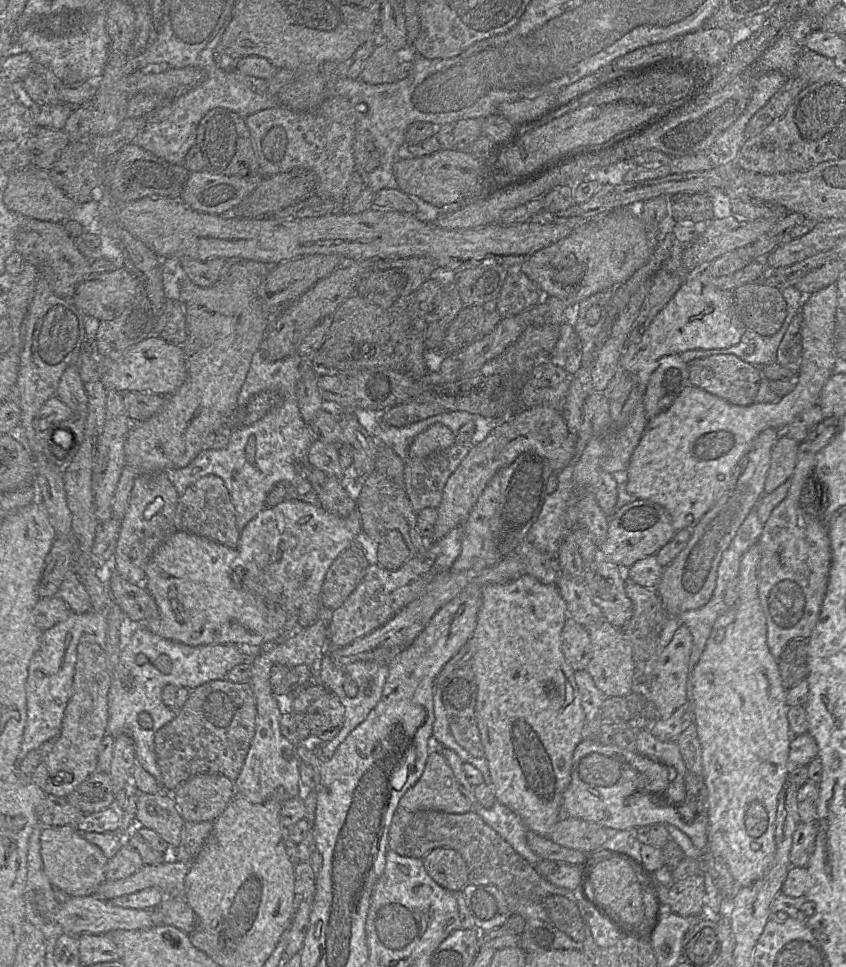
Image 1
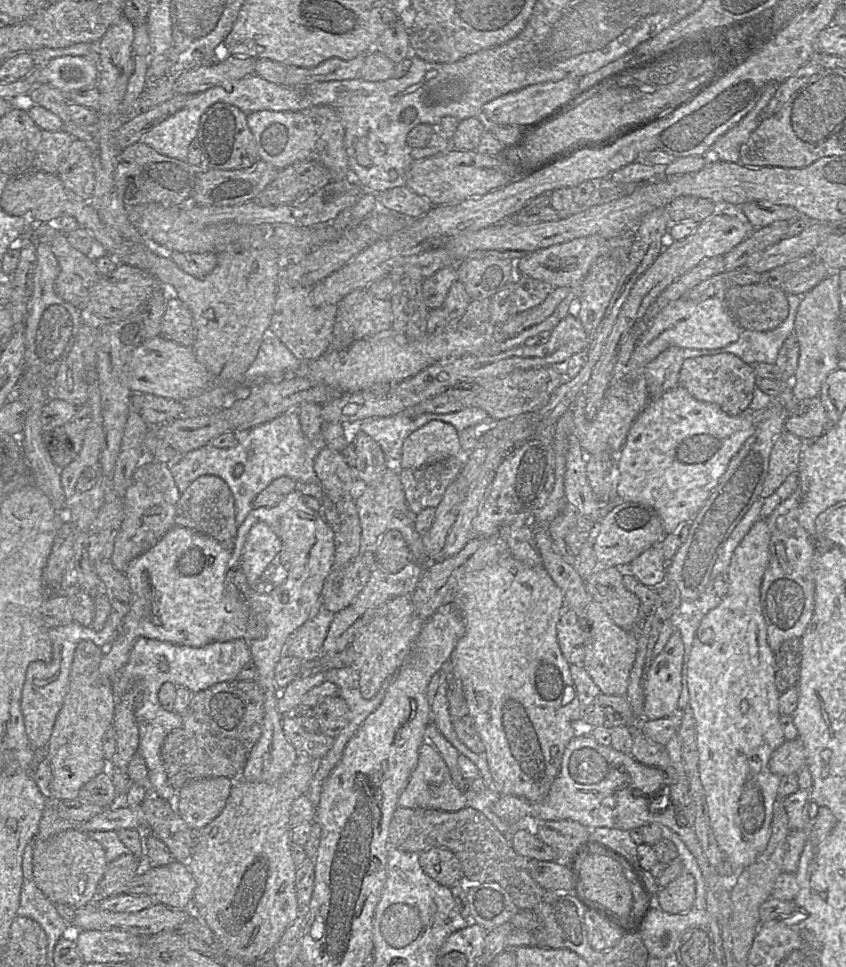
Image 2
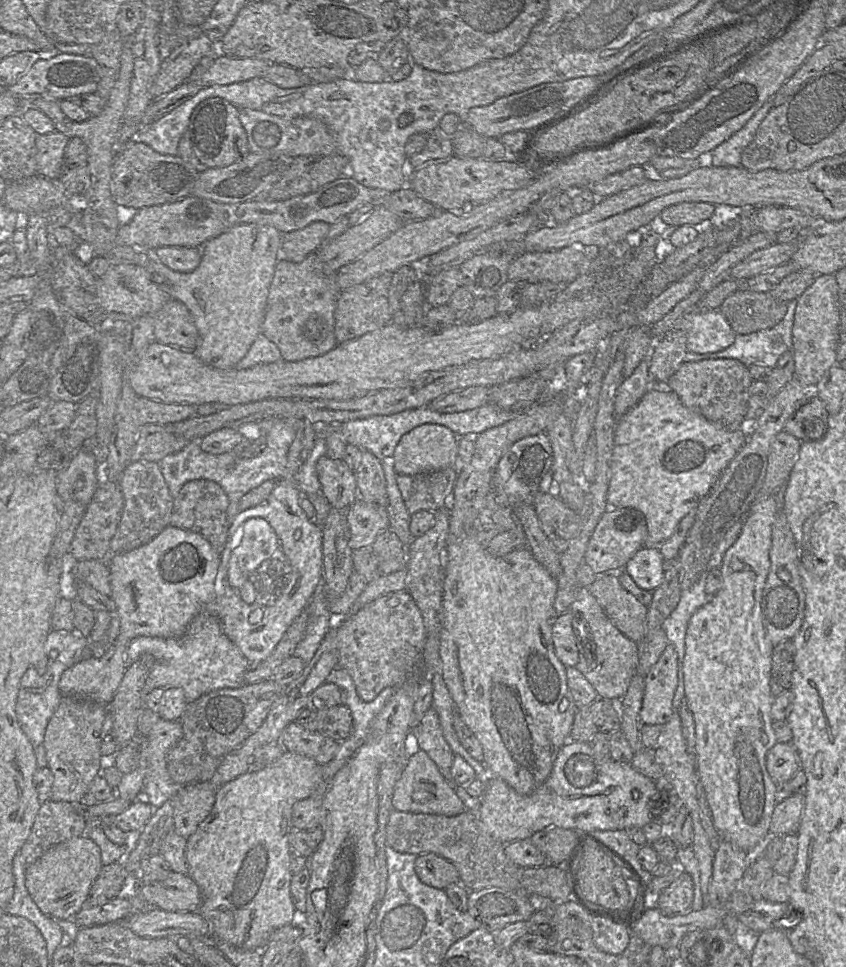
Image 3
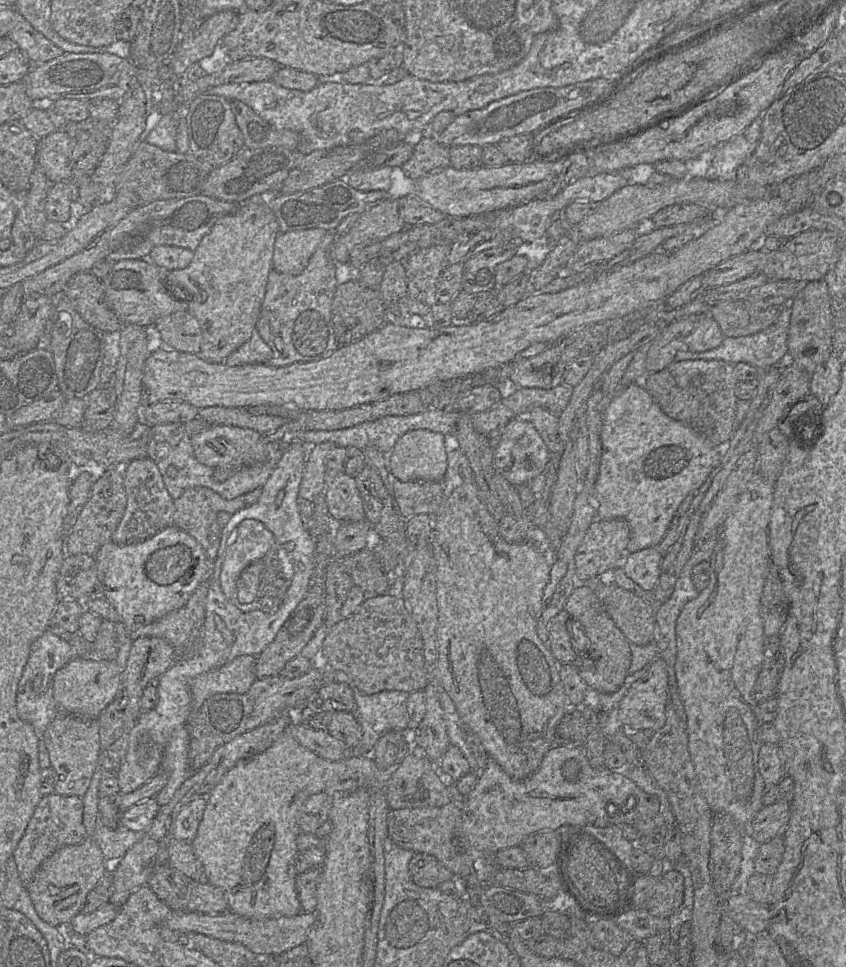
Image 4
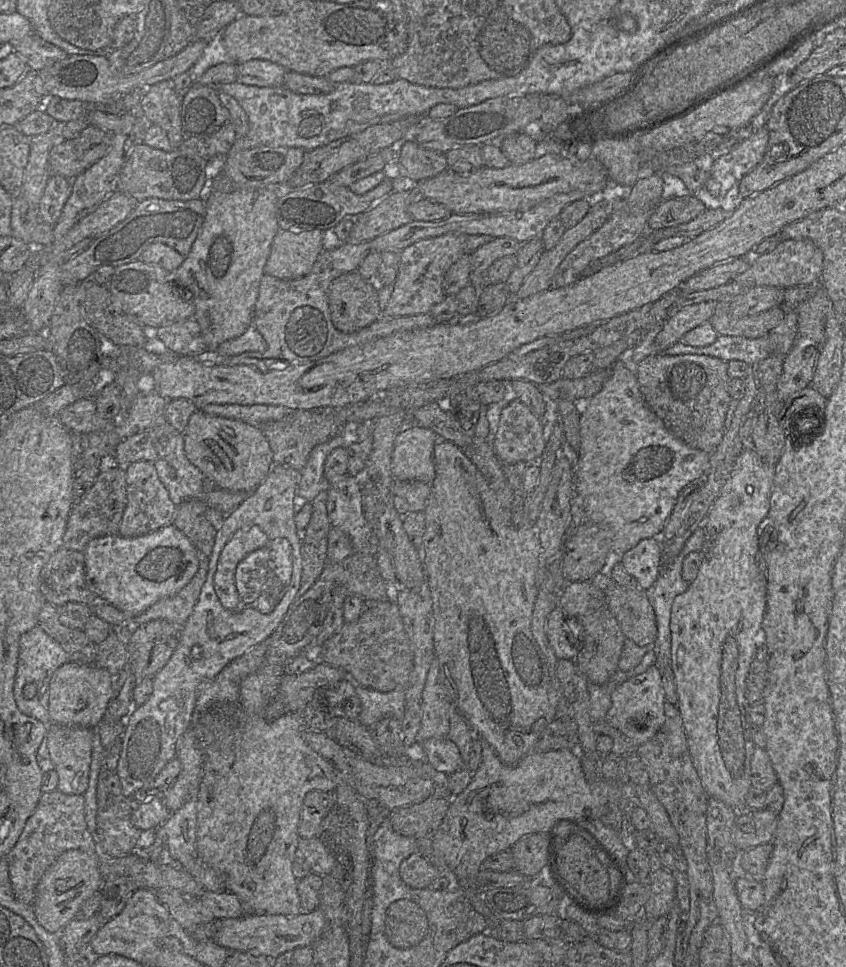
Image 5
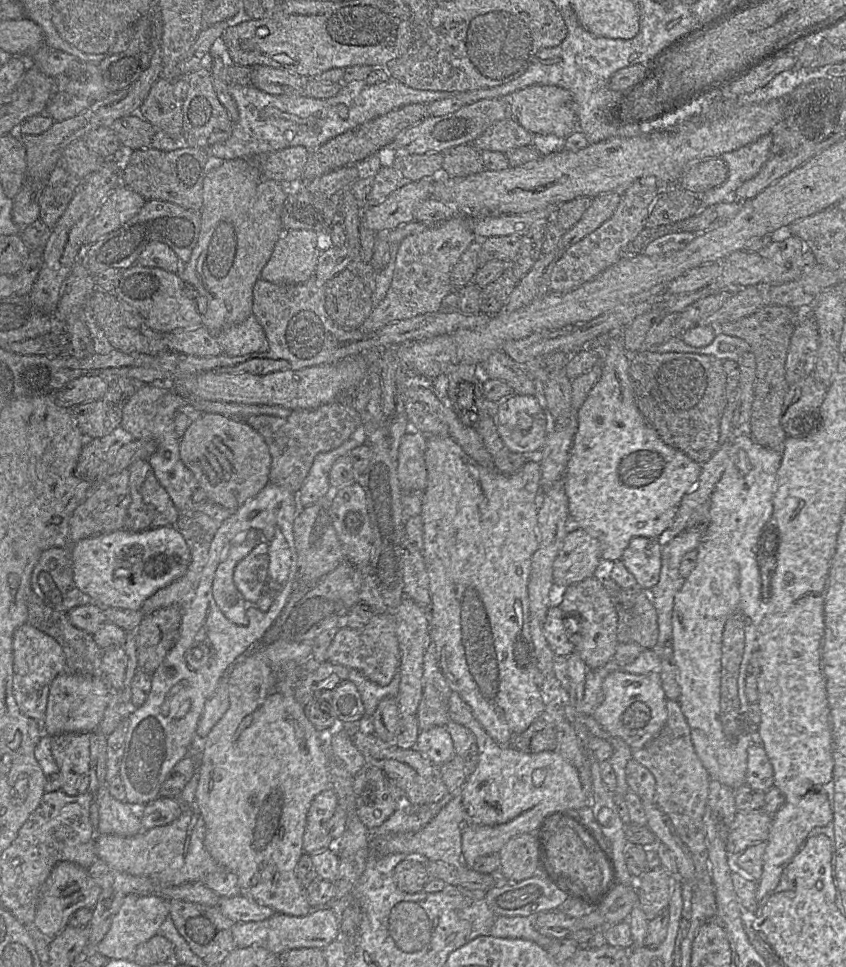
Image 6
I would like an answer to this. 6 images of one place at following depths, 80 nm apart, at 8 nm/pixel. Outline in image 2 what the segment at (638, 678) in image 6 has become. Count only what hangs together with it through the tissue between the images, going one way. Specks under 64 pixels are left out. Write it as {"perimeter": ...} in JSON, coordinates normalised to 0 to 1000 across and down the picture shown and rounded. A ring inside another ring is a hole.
{"perimeter":[[[798,651],[765,697],[760,745],[778,745],[801,732],[805,717],[809,666]]]}

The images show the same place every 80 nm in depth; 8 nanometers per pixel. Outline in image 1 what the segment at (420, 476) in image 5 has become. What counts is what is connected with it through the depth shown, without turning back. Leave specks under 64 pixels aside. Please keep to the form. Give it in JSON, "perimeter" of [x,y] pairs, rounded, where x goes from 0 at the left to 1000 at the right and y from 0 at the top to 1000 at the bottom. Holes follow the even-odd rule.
{"perimeter":[[[520,437],[509,440],[493,450],[483,461],[483,474],[500,474],[534,461],[538,455],[533,445]]]}

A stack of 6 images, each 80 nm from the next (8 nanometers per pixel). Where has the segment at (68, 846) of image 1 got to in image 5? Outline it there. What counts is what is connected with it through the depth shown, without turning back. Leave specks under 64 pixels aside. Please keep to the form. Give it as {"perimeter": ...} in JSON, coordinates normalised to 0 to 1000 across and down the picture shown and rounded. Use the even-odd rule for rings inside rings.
{"perimeter":[[[84,878],[74,881],[46,910],[39,940],[45,954],[59,965],[71,963],[85,951],[93,938],[121,916],[117,884]]]}

